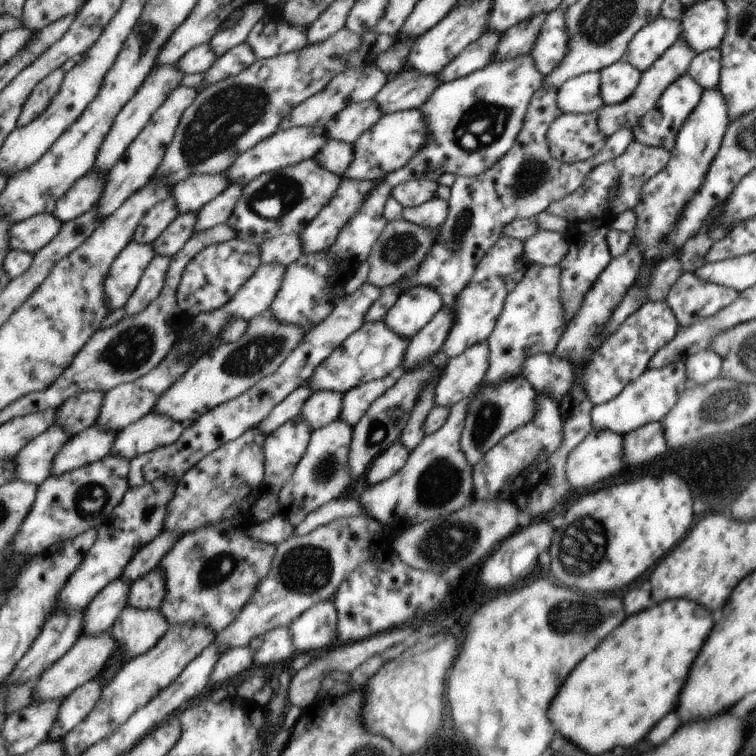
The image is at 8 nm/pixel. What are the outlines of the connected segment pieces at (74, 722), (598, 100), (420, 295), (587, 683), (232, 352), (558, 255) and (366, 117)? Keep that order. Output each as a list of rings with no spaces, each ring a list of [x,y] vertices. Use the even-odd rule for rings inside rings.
[[[97,679],[74,690],[63,700],[59,708],[59,718],[53,724],[53,730],[48,739],[62,740],[65,738],[95,710],[99,700],[101,700],[101,684],[97,682]]]
[[[587,72],[567,79],[557,90],[557,102],[563,113],[587,114],[602,105],[601,74]]]
[[[413,286],[401,293],[381,318],[395,336],[410,339],[442,308],[442,294],[433,288]]]
[[[665,600],[629,616],[615,636],[607,636],[571,672],[555,696],[555,704],[551,704],[555,728],[591,754],[603,754],[615,746],[635,746],[659,718],[673,710],[687,678],[687,664],[693,662],[711,624],[709,612],[691,600]]]
[[[269,307],[261,314],[247,320],[245,331],[234,342],[220,342],[203,355],[189,372],[159,398],[154,412],[171,416],[173,420],[196,421],[203,414],[241,396],[259,380],[273,374],[303,342],[311,328],[299,328],[299,324],[279,324],[269,312]]]
[[[538,230],[524,245],[523,256],[531,265],[555,266],[567,254],[565,236],[559,233]]]
[[[369,100],[348,104],[325,124],[328,140],[355,142],[359,135],[369,130],[383,112],[379,112],[377,102]]]

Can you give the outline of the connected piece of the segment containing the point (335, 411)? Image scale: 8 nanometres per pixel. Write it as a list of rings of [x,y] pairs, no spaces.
[[[317,390],[302,408],[301,418],[313,429],[333,423],[342,414],[342,395],[339,392]]]

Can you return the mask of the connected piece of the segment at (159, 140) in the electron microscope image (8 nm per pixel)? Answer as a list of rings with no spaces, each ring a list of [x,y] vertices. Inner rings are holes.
[[[181,84],[179,88],[171,92],[170,98],[155,112],[154,118],[150,120],[142,134],[127,148],[123,158],[108,173],[107,188],[97,207],[101,221],[113,216],[127,202],[127,199],[145,188],[158,175],[159,168],[162,167],[163,160],[166,159],[167,149],[174,142],[175,135],[178,134],[183,115],[195,102],[199,93],[200,90]]]

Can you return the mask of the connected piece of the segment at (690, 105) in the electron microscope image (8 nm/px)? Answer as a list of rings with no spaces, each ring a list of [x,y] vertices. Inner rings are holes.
[[[687,73],[681,74],[675,82],[671,82],[657,102],[647,110],[643,118],[639,120],[639,128],[632,128],[633,138],[639,142],[652,147],[666,148],[668,151],[673,150],[675,135],[679,132],[681,124],[686,121],[687,115],[697,106],[701,98],[702,90],[687,76]]]

